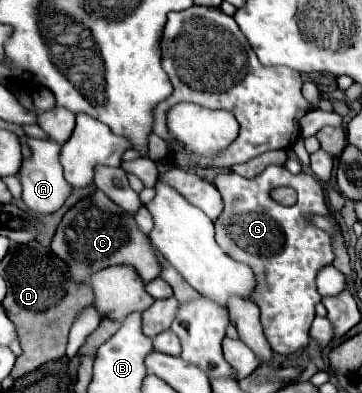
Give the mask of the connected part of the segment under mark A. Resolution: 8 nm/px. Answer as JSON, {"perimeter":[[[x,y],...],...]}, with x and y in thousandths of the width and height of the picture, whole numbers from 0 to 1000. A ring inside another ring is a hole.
{"perimeter":[[[80,354],[75,369],[86,379],[86,399],[64,405],[58,430],[52,430],[52,455],[64,471],[64,511],[80,527],[80,537],[102,547],[152,542],[202,486],[202,476],[180,461],[174,430],[163,415],[169,374],[152,369],[152,359],[113,359],[113,354]]]}

